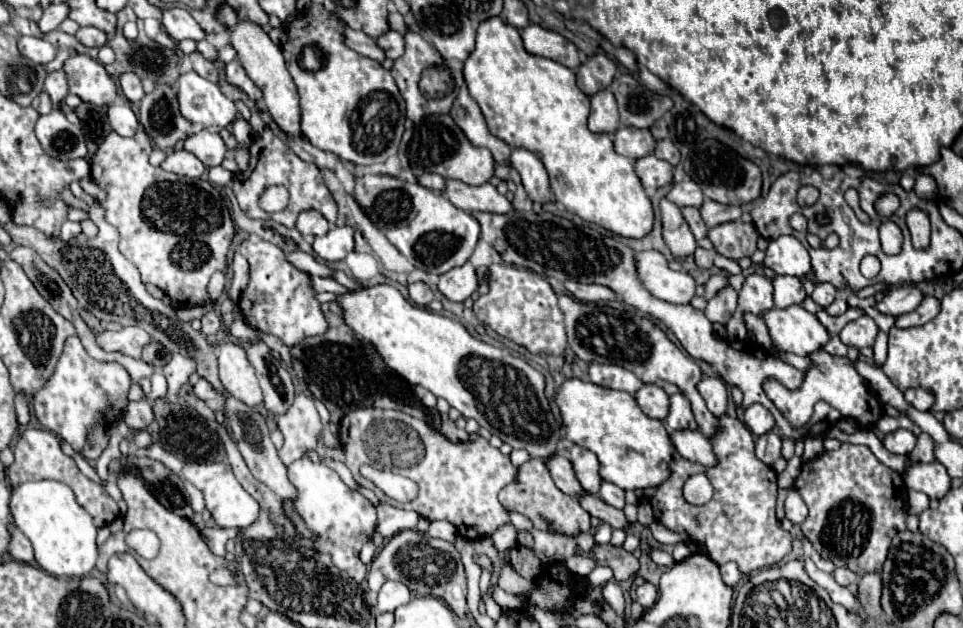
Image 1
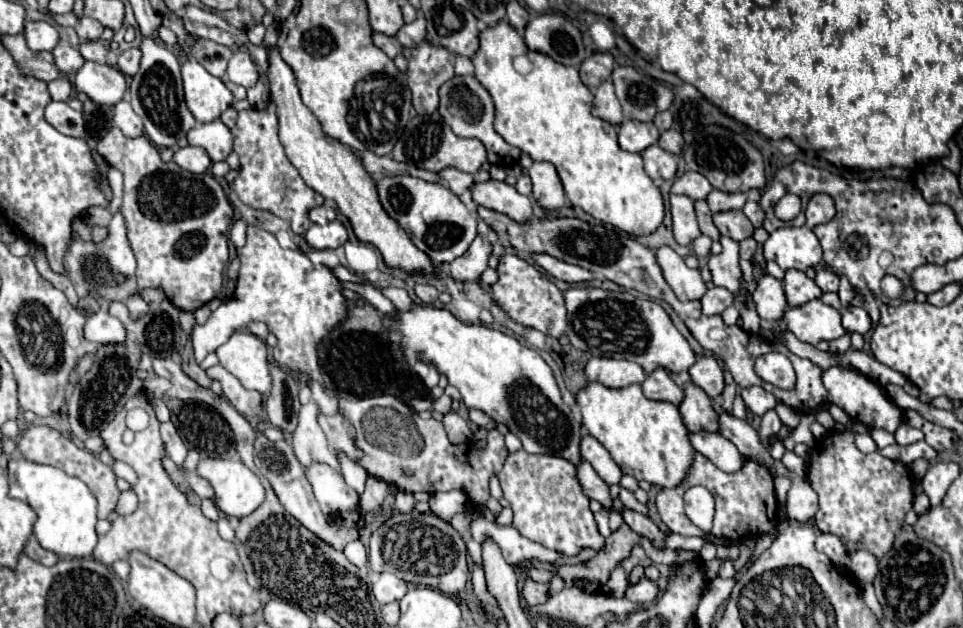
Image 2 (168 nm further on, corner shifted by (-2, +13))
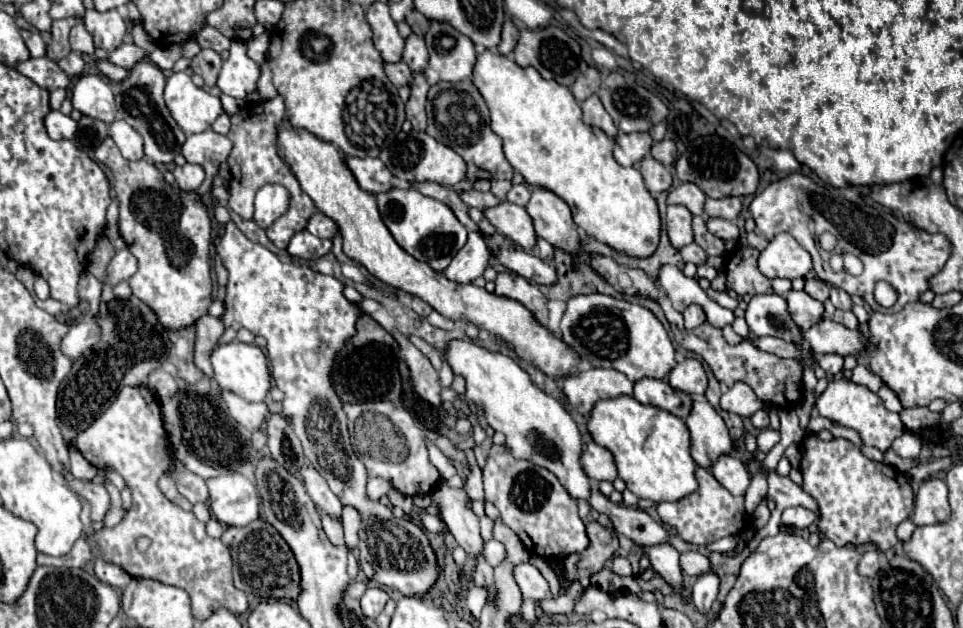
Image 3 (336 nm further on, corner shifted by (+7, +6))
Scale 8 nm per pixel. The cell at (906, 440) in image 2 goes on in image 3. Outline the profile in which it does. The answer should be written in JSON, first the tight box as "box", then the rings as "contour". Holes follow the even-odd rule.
{"box":[891,430,921,460],"contour":[[[905,430],[905,432],[893,442],[891,448],[893,448],[901,458],[913,460],[913,458],[917,458],[919,452],[921,452],[921,440],[919,440],[919,436],[917,436],[915,432]]]}

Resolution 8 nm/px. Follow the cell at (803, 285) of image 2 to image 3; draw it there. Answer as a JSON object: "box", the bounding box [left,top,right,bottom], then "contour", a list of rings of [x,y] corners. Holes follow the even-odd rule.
{"box":[785,290,823,328],"contour":[[[789,290],[785,300],[789,304],[789,314],[793,322],[799,328],[809,328],[815,320],[823,316],[823,304],[811,298],[805,290]]]}

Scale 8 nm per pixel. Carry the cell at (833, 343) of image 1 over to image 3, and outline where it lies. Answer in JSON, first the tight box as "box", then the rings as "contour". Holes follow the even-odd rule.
{"box":[817,354,843,374],"contour":[[[821,354],[821,356],[817,356],[817,362],[829,374],[839,374],[843,368],[843,356],[839,356],[839,354]]]}

